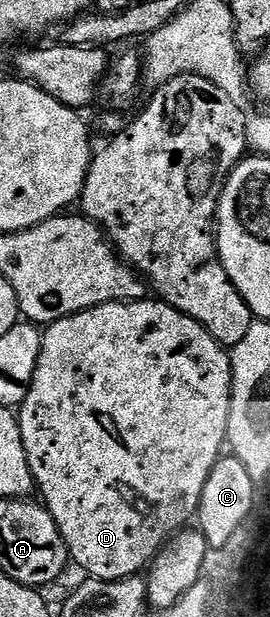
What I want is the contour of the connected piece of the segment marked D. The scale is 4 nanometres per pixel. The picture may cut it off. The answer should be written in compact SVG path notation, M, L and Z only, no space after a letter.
M130 300L128 302L108 302L102 306L96 306L90 310L84 310L78 314L67 316L58 322L48 323L44 327L41 336L41 347L39 348L39 362L35 368L35 374L29 385L29 391L19 407L19 417L17 423L21 429L23 436L23 448L27 452L27 464L31 468L31 476L35 483L36 493L39 495L40 501L51 512L51 516L55 520L55 524L59 528L59 532L65 541L65 547L69 549L69 556L72 565L78 566L84 573L91 578L98 578L104 582L114 582L115 580L123 580L124 578L132 578L140 575L156 558L161 551L161 547L178 533L182 528L190 525L191 519L196 515L197 506L201 503L203 496L203 484L207 484L207 476L211 476L211 468L215 468L217 459L222 457L223 451L227 446L229 436L229 413L231 412L231 392L233 391L233 363L231 354L226 347L220 342L216 342L211 336L211 332L207 332L207 328L203 324L196 322L191 316L187 316L183 312L179 312L173 306L168 306L166 302L160 300Z

